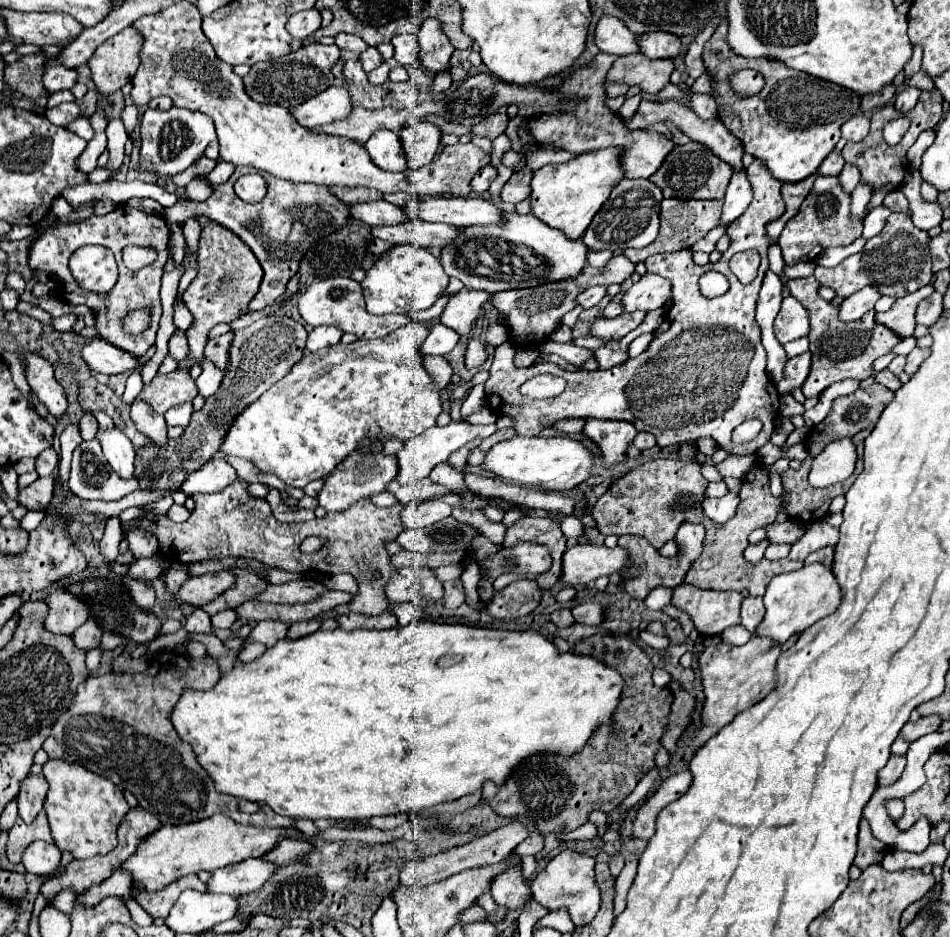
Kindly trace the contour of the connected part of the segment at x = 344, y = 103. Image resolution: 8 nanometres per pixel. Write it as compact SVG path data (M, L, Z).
M328 87L328 91L322 91L320 95L308 99L308 103L302 103L300 107L292 109L300 125L306 127L318 127L332 121L348 119L352 113L354 103L350 93L344 87Z

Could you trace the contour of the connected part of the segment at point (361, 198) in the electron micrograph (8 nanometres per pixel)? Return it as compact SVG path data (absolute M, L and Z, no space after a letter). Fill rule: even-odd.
M330 187L330 189L332 189L332 193L336 193L336 197L340 195L342 201L350 203L350 205L384 199L382 193L376 189L364 189L364 187Z

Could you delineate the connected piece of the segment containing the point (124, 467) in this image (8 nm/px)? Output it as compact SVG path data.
M98 431L96 439L102 445L102 451L112 465L112 469L122 477L122 479L134 479L134 461L136 461L136 451L130 443L130 439L120 431Z

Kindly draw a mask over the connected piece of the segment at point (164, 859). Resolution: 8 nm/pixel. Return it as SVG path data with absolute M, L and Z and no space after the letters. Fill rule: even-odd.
M214 815L214 817L208 817L204 821L194 821L194 823L186 823L186 825L160 825L154 833L150 833L148 837L144 837L138 843L136 851L130 855L130 859L126 859L120 865L120 869L128 871L132 875L130 897L134 897L132 891L136 891L136 889L146 891L146 893L156 893L156 891L164 889L168 883L172 883L184 875L198 873L198 871L214 871L218 867L226 867L230 863L238 863L238 861L244 861L248 857L262 857L274 845L276 845L276 829L238 825L232 819L228 819L226 815Z

